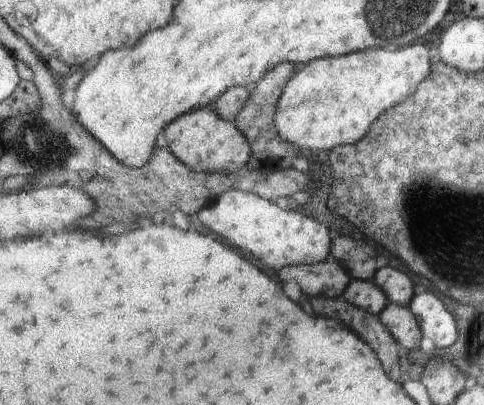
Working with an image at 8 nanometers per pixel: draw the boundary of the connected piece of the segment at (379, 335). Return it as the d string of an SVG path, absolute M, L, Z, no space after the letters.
M316 296L306 299L315 317L332 319L365 342L386 374L394 368L394 364L397 363L397 342L384 330L378 316L372 316L366 311L345 303L342 298L326 299Z

